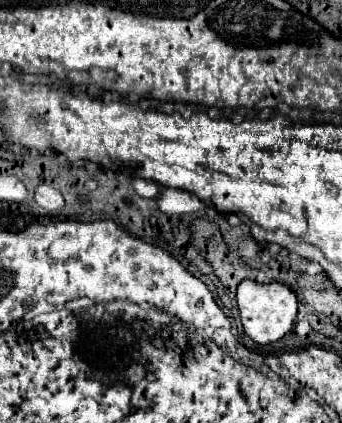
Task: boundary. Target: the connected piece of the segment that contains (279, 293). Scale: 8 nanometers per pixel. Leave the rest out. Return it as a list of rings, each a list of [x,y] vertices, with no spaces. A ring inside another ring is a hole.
[[[243,280],[237,288],[237,306],[239,306],[239,316],[243,322],[245,334],[261,346],[281,340],[291,330],[297,314],[295,294],[285,284],[279,284],[279,282],[259,284],[253,280]]]

